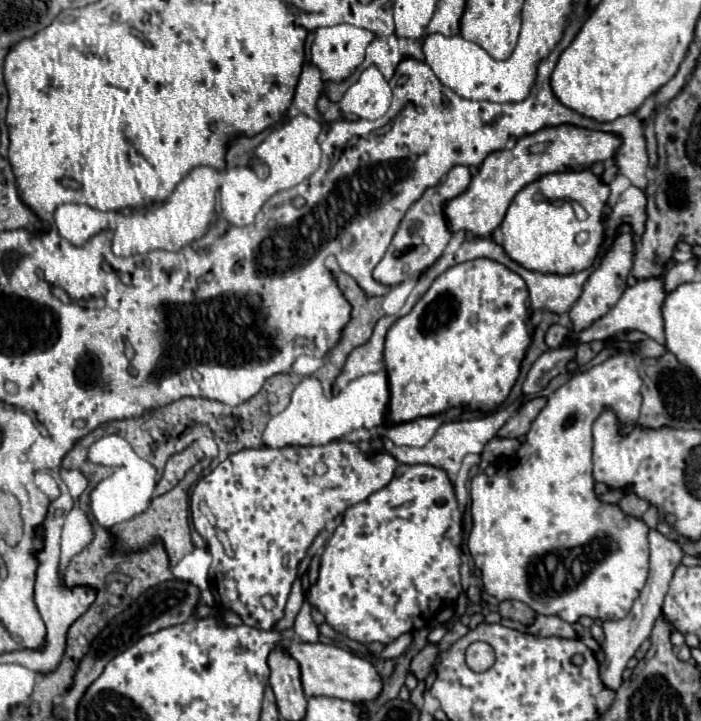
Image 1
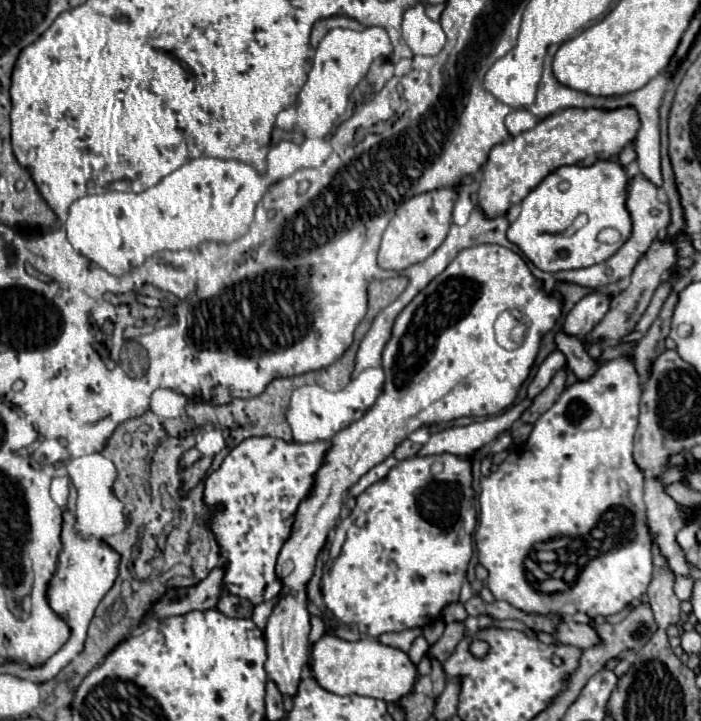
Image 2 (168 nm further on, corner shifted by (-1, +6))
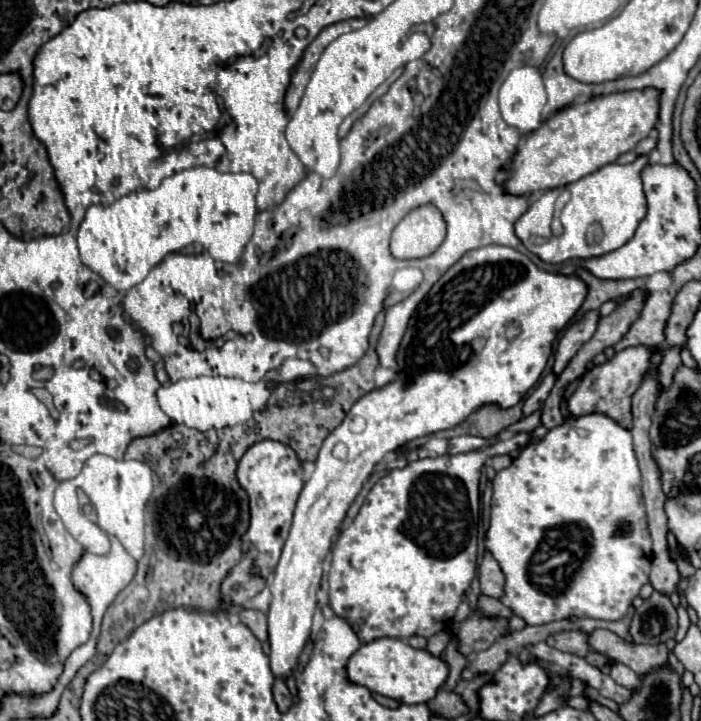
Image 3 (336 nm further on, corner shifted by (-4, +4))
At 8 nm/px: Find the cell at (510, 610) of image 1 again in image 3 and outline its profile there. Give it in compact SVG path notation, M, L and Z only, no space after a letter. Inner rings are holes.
M568 630L568 632L558 632L554 636L548 636L548 644L560 652L570 652L576 656L586 656L590 652L588 644L588 632L582 630Z

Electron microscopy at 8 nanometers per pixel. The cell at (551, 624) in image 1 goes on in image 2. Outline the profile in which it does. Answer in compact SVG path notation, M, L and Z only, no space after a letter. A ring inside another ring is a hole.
M573 620L557 622L553 636L563 644L571 644L571 646L577 646L583 650L599 642L597 632L589 624L577 624Z

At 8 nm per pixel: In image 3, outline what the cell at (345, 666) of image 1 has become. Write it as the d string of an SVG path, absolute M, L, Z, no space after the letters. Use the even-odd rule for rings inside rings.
M378 638L374 642L362 644L360 650L354 652L348 662L348 678L402 704L422 704L432 700L432 696L436 696L436 692L446 682L448 664L442 658L432 656L428 650L412 648L404 640Z

